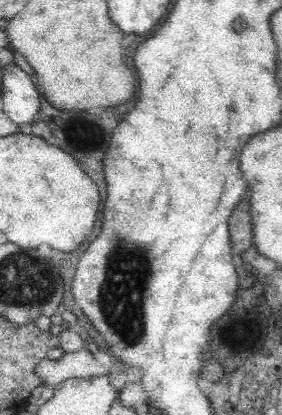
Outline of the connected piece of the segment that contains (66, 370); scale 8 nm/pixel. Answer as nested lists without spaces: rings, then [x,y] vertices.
[[[84,347],[80,348],[77,352],[64,352],[62,357],[57,360],[50,360],[44,357],[39,365],[36,365],[36,376],[40,377],[40,388],[52,389],[54,391],[57,387],[61,386],[62,382],[72,378],[88,379],[94,375],[108,375],[110,368],[114,366],[114,361],[110,366],[102,366],[93,356],[90,350]]]

